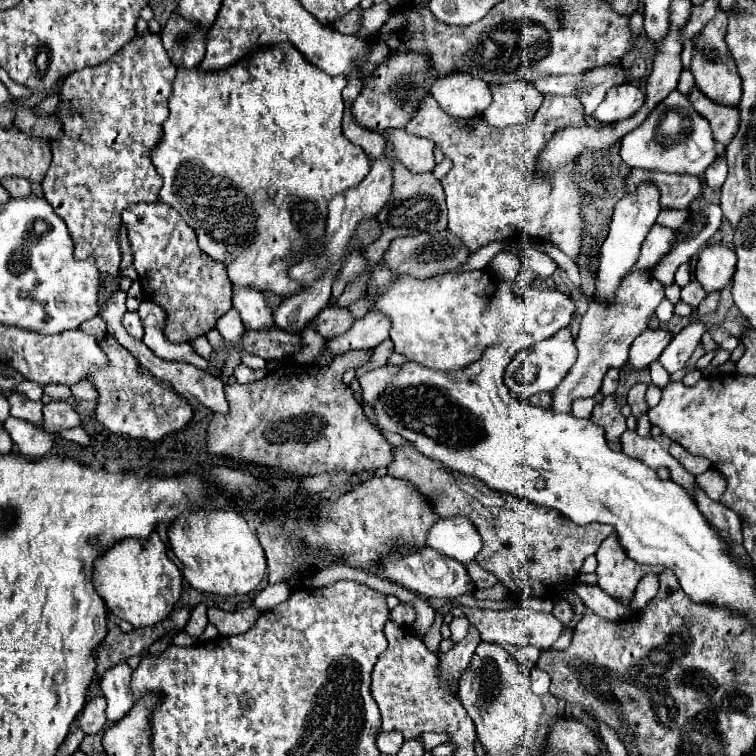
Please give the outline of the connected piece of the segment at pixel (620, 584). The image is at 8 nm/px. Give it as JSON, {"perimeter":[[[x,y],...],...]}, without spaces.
{"perimeter":[[[616,534],[608,536],[602,542],[600,550],[596,552],[596,558],[598,558],[596,568],[598,586],[616,600],[632,600],[636,584],[640,582],[642,576],[650,572],[660,574],[664,570],[662,566],[644,566],[632,562],[632,558],[624,554],[624,548],[620,546]]]}

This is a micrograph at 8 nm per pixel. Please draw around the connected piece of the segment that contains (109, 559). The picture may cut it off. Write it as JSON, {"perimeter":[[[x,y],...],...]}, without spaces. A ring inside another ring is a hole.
{"perimeter":[[[156,532],[144,540],[126,538],[112,546],[108,554],[96,558],[92,582],[96,592],[104,596],[108,610],[118,618],[130,622],[134,628],[154,626],[156,622],[162,622],[174,610],[174,604],[182,592],[182,572],[168,558],[166,544]]]}

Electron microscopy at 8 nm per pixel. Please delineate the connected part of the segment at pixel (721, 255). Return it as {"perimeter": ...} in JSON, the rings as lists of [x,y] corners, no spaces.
{"perimeter":[[[710,244],[698,254],[696,264],[696,280],[708,292],[720,292],[732,282],[736,270],[736,254],[734,250],[722,244]]]}

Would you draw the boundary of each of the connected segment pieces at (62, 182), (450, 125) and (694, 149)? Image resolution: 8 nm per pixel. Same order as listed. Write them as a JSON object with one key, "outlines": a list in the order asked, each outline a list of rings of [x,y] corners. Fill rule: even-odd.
{"outlines":[[[[136,34],[130,42],[124,44],[124,48],[120,48],[110,60],[94,66],[94,68],[82,68],[72,72],[70,76],[66,76],[62,88],[60,88],[60,104],[56,108],[56,118],[60,118],[60,124],[64,126],[64,134],[56,140],[50,142],[52,148],[52,164],[50,170],[42,182],[42,190],[44,190],[44,198],[50,202],[50,206],[54,208],[54,212],[66,222],[70,236],[74,240],[74,258],[76,260],[86,260],[86,258],[94,258],[96,260],[96,268],[100,272],[100,278],[106,276],[116,276],[120,272],[120,250],[118,250],[118,228],[120,228],[120,214],[122,210],[132,204],[132,202],[156,202],[158,198],[158,190],[162,186],[162,178],[158,176],[156,168],[150,162],[150,152],[156,146],[156,142],[162,136],[162,122],[168,118],[168,96],[172,92],[172,82],[176,78],[176,66],[170,62],[162,42],[160,42],[160,34]]],[[[426,96],[424,104],[416,110],[406,130],[410,134],[432,140],[436,146],[442,148],[444,156],[452,160],[454,164],[452,170],[442,178],[442,188],[446,192],[446,206],[448,206],[448,230],[456,234],[456,238],[460,238],[470,252],[476,252],[478,248],[494,240],[518,240],[518,238],[538,236],[550,240],[564,254],[576,260],[582,240],[582,216],[580,216],[582,192],[574,182],[574,162],[570,162],[564,170],[556,172],[552,178],[540,178],[536,174],[536,158],[540,150],[558,128],[564,128],[568,124],[574,126],[584,124],[582,106],[572,96],[544,96],[544,102],[536,112],[534,120],[530,120],[528,124],[516,124],[508,128],[490,128],[480,116],[468,120],[452,118],[440,108],[440,104],[432,96]]],[[[674,90],[656,106],[656,110],[652,110],[640,128],[622,138],[620,156],[630,168],[702,176],[708,164],[714,162],[716,150],[710,124],[692,108],[686,94]]]]}

